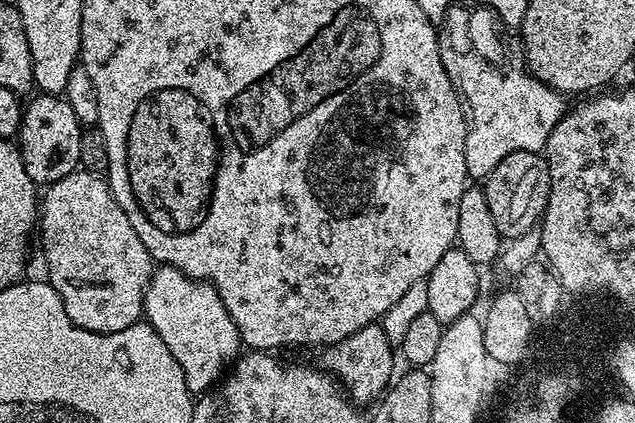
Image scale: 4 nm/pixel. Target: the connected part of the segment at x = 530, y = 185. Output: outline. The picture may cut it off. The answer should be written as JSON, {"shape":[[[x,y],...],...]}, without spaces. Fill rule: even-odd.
{"shape":[[[514,152],[501,158],[501,162],[497,162],[497,166],[485,177],[482,189],[489,198],[489,210],[493,213],[493,222],[497,222],[500,237],[508,241],[519,238],[542,221],[543,211],[547,209],[547,199],[551,193],[551,171],[546,155]]]}

